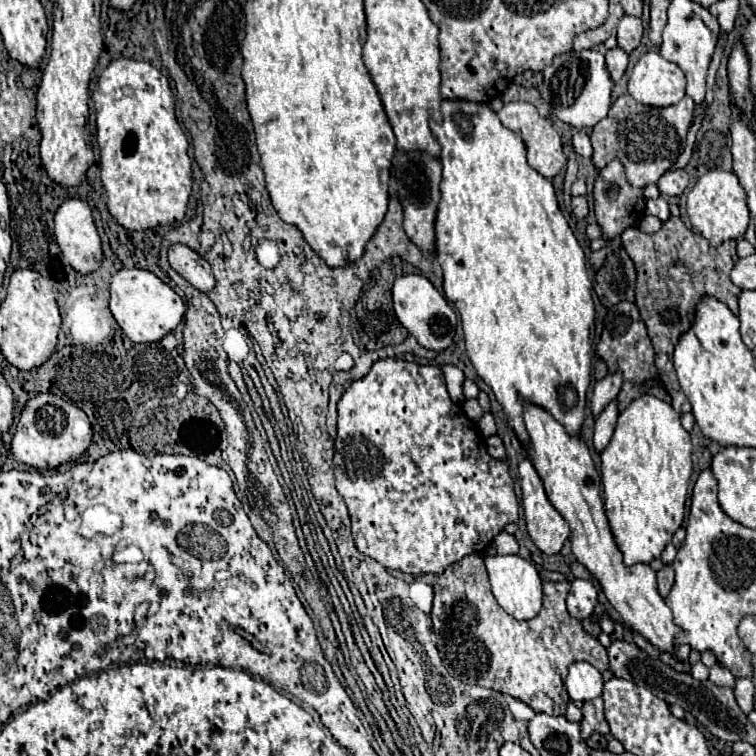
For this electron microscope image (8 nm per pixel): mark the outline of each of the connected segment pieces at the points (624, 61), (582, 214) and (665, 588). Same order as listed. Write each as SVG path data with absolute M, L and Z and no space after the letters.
M612 48L606 52L606 68L610 70L610 76L614 82L618 82L628 66L628 54L622 48Z
M576 196L572 198L572 210L578 218L586 218L588 216L588 200L586 196Z
M664 566L660 572L658 572L658 592L662 598L666 598L670 594L674 586L674 568L672 566Z

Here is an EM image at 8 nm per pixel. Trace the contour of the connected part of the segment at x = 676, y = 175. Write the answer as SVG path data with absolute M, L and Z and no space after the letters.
M670 170L658 180L658 190L664 196L680 196L688 186L688 174L684 170Z

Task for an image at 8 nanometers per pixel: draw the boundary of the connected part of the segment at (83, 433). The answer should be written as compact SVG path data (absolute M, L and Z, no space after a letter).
M36 394L22 408L12 438L12 454L18 462L36 466L38 470L48 470L78 458L88 448L90 440L92 440L90 420L80 408L54 394Z

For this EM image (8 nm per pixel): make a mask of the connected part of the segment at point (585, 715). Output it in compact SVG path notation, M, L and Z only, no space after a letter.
M594 698L588 702L582 702L580 706L582 710L582 720L580 720L580 728L582 728L582 742L586 744L588 738L598 732L598 734L608 734L608 724L604 720L604 706L602 706L602 698Z

